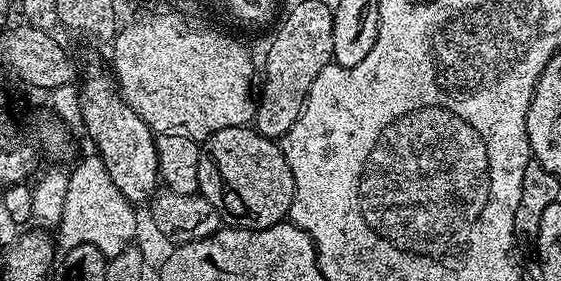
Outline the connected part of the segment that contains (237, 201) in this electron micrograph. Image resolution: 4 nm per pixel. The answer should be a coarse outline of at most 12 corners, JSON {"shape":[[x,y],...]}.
{"shape":[[254,126],[213,133],[205,155],[233,198],[225,223],[284,222],[293,173]]}

